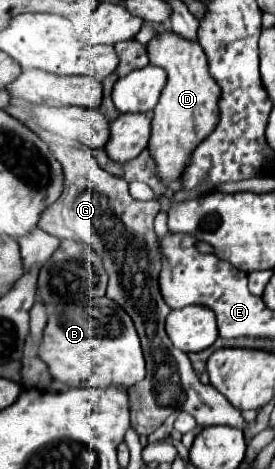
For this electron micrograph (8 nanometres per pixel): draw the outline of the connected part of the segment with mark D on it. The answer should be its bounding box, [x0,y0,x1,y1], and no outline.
[148,33,222,181]

